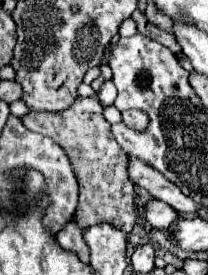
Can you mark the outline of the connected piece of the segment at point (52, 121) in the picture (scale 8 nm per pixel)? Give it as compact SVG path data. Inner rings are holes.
M78 98L64 112L30 112L20 120L28 130L52 138L70 158L74 176L80 186L80 204L74 212L76 222L82 228L106 222L118 230L124 230L124 234L130 234L138 218L138 206L134 198L134 184L128 178L128 156L118 146L118 142L114 142L110 124L102 116L98 98Z

